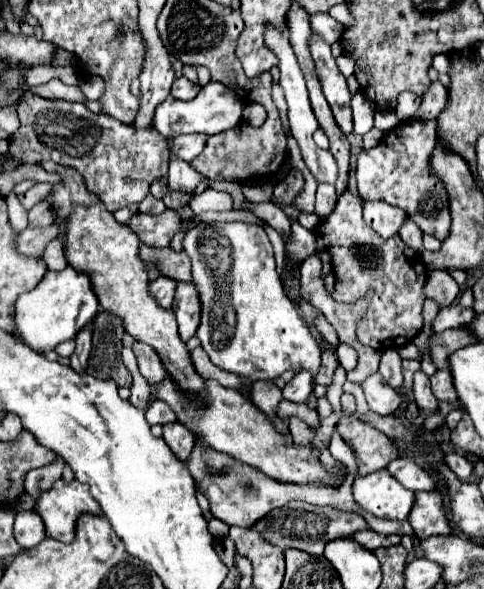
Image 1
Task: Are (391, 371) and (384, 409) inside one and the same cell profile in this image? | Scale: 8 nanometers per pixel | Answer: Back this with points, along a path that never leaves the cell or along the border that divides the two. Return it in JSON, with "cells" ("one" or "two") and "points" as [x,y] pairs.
{"cells":"two","points":[[379,372],[381,378],[384,378],[384,381],[388,383],[390,387],[393,387],[395,390],[400,390]]}

